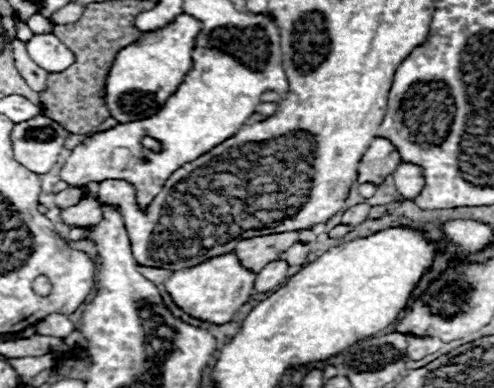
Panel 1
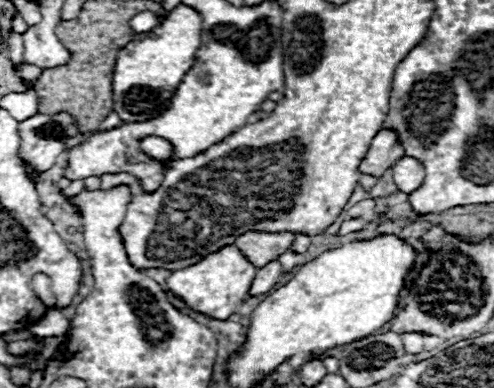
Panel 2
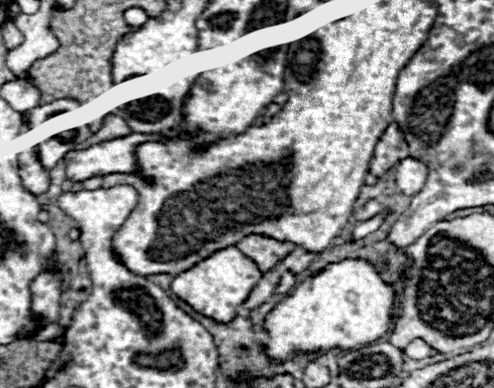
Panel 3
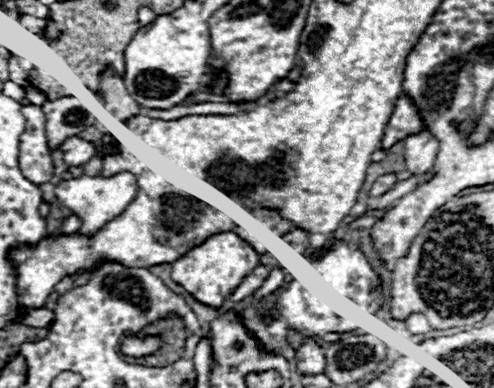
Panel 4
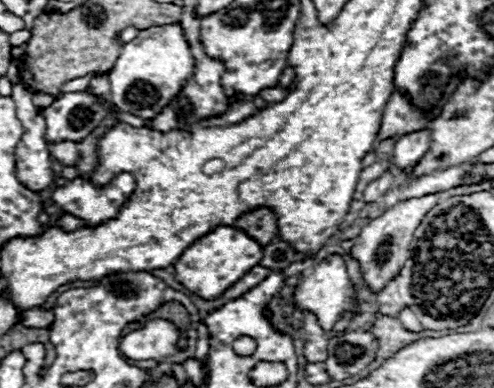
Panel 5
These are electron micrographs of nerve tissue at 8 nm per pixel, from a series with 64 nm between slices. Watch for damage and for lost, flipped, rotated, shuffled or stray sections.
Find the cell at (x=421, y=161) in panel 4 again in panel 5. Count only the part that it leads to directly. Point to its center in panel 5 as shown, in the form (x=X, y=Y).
(x=410, y=148)

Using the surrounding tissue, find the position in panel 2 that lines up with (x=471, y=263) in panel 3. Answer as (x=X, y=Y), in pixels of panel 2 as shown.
(x=468, y=255)

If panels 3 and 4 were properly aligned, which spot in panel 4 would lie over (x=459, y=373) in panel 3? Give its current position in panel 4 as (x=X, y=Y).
(x=458, y=354)

